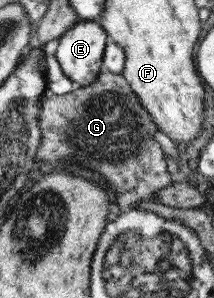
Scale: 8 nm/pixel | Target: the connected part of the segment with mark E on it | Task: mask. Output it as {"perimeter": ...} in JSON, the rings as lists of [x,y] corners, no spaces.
{"perimeter":[[[76,21],[56,39],[53,55],[63,74],[78,87],[83,87],[100,72],[107,39],[106,32],[97,21]]]}

